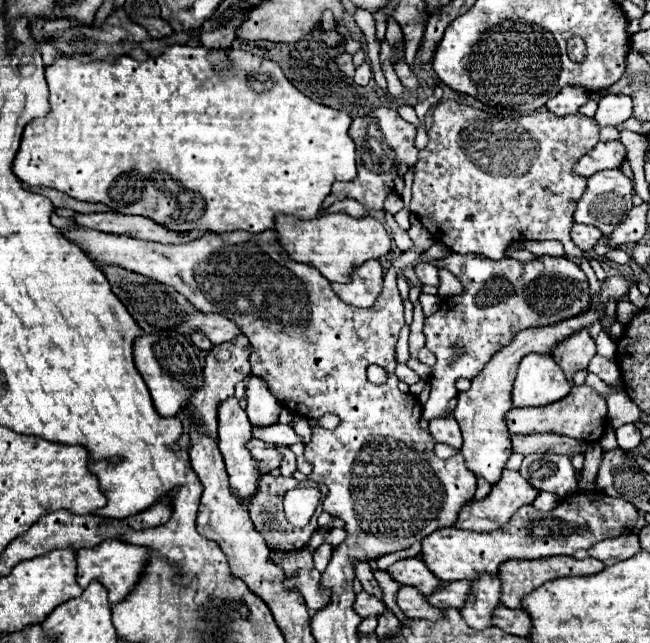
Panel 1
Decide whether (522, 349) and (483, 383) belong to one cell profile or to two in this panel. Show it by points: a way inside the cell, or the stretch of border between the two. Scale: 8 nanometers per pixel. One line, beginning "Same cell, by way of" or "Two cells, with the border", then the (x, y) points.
Same cell, by way of (503, 367)

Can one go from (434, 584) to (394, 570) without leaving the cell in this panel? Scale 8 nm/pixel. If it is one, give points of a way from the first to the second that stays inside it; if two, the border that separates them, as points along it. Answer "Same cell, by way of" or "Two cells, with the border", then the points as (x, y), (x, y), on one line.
Same cell, by way of (412, 579), (395, 574)

